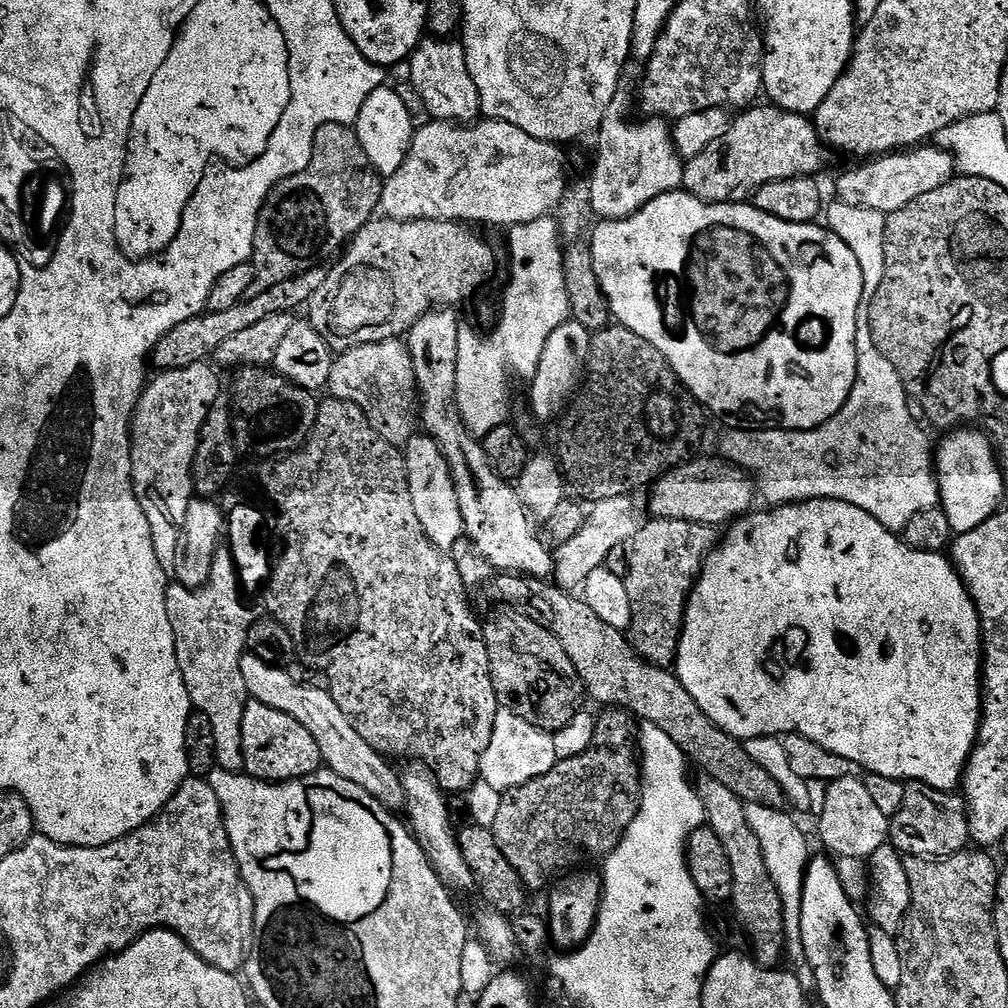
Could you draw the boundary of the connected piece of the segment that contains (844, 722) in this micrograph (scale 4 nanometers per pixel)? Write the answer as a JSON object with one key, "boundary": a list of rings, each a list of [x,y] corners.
{"boundary":[[[800,500],[796,504],[781,504],[769,507],[768,512],[749,511],[747,514],[732,521],[728,532],[723,533],[722,543],[713,548],[707,560],[704,561],[704,571],[700,573],[700,579],[696,581],[696,587],[692,589],[691,596],[684,609],[684,628],[680,631],[680,645],[676,651],[674,671],[676,677],[690,690],[690,698],[702,706],[702,710],[722,730],[726,730],[737,740],[743,742],[748,739],[756,739],[759,736],[783,737],[785,734],[795,734],[802,738],[810,738],[810,742],[818,742],[830,754],[838,754],[846,758],[857,769],[864,768],[865,773],[873,772],[882,774],[886,778],[903,780],[925,784],[934,790],[955,793],[961,787],[964,778],[964,768],[968,765],[968,759],[972,748],[976,744],[976,735],[980,729],[980,713],[982,711],[982,637],[980,634],[980,615],[970,598],[968,588],[960,579],[955,564],[944,552],[919,552],[910,545],[905,544],[897,533],[886,530],[878,518],[870,518],[866,510],[858,510],[858,506],[850,506],[850,502],[838,502],[837,500]]]}

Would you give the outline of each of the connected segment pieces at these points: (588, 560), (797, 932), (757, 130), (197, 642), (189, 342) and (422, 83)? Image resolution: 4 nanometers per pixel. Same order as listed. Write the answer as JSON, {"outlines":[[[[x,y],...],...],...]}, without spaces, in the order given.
{"outlines":[[[[619,496],[595,501],[587,509],[582,530],[570,538],[570,542],[559,545],[554,552],[552,576],[554,584],[563,590],[583,589],[586,578],[594,574],[594,570],[605,567],[609,563],[608,555],[616,547],[627,545],[634,538],[634,534],[641,526],[642,517],[636,509],[635,499],[632,496]]],[[[753,804],[747,805],[746,810],[748,825],[762,846],[767,872],[782,898],[785,967],[794,972],[804,994],[811,995],[816,989],[816,980],[811,976],[812,967],[806,958],[806,950],[802,944],[802,886],[810,859],[806,836],[787,811],[770,810],[769,807],[754,806]]],[[[752,106],[741,111],[740,116],[728,125],[728,133],[722,138],[714,138],[710,146],[702,150],[693,160],[684,165],[683,191],[692,193],[707,204],[731,204],[744,202],[755,193],[757,188],[770,182],[778,182],[795,176],[817,175],[816,171],[824,164],[825,145],[816,133],[816,125],[808,116],[800,116],[797,112],[784,112],[781,108]]],[[[228,550],[217,551],[212,559],[210,578],[201,588],[187,588],[172,582],[166,594],[166,610],[174,630],[178,666],[193,709],[208,719],[212,748],[216,751],[215,763],[237,774],[244,772],[242,714],[250,699],[246,678],[242,678],[242,658],[246,654],[248,631],[254,619],[244,604],[248,605],[242,595],[232,553]]],[[[317,266],[306,270],[294,278],[288,278],[283,282],[278,282],[270,290],[263,294],[246,298],[233,309],[216,312],[203,312],[199,316],[187,319],[186,322],[179,323],[174,330],[164,335],[158,343],[150,357],[151,365],[157,371],[172,371],[174,369],[184,369],[186,366],[203,363],[215,355],[219,346],[226,342],[231,335],[237,335],[240,331],[247,330],[257,322],[270,317],[273,314],[292,314],[294,310],[303,309],[314,294],[322,288],[328,277],[328,268]]],[[[421,39],[412,51],[407,68],[410,81],[422,96],[432,120],[467,126],[481,119],[478,86],[474,86],[474,78],[470,78],[470,66],[466,66],[464,46],[459,39]]]]}

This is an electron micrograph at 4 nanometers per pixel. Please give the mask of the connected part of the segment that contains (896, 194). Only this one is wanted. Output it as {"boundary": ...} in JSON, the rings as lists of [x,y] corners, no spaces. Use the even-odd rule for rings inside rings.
{"boundary":[[[916,146],[909,152],[901,150],[861,164],[864,164],[861,168],[852,168],[837,178],[835,199],[846,206],[866,206],[866,210],[885,214],[902,210],[902,206],[910,206],[914,198],[922,198],[922,194],[938,190],[938,186],[952,179],[957,171],[952,155],[935,146]]]}

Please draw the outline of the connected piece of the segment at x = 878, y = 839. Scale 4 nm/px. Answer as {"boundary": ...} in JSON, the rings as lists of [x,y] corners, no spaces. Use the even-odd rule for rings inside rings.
{"boundary":[[[851,775],[831,781],[825,788],[828,789],[824,792],[824,805],[820,808],[820,840],[833,857],[867,861],[878,847],[889,843],[890,818],[882,814],[882,810],[878,810],[877,804],[870,799],[863,779]]]}

